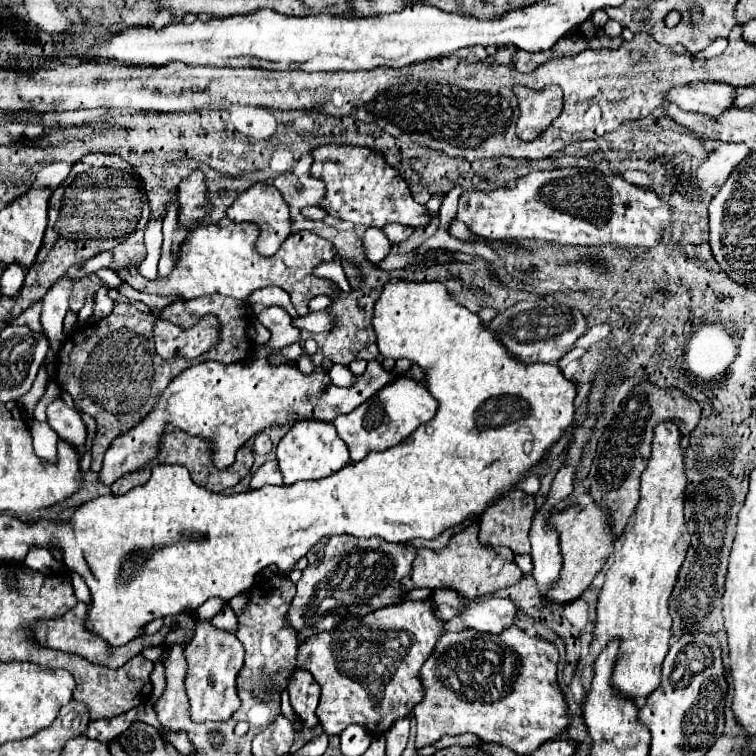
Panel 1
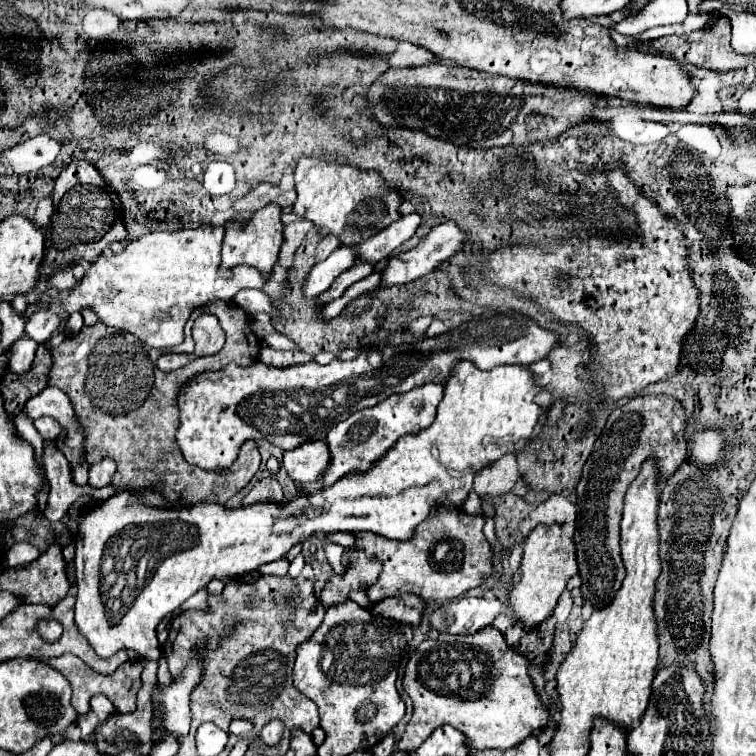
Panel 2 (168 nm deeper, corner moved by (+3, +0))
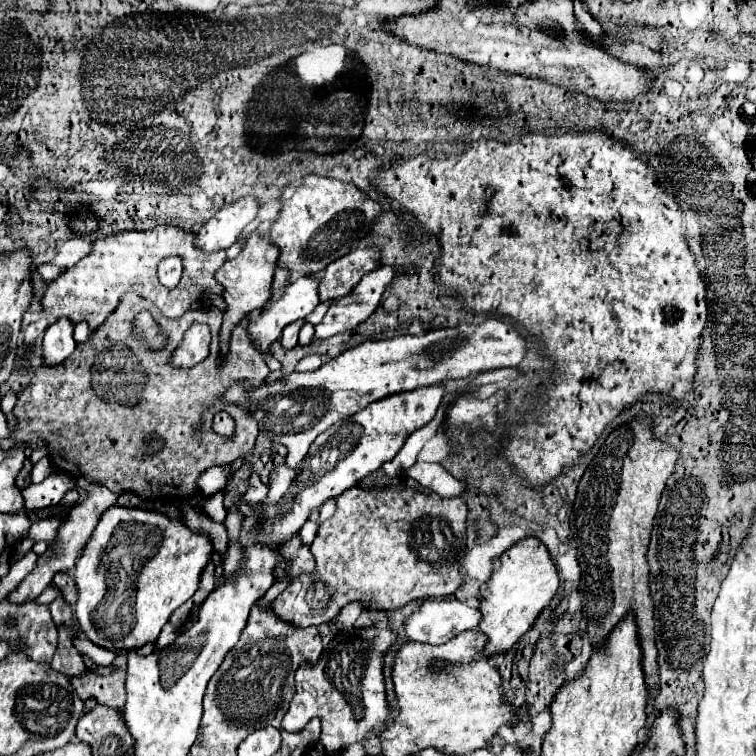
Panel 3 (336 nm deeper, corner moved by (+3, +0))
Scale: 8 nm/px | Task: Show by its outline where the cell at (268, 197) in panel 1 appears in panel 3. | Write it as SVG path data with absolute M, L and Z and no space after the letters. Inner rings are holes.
M253 233L247 239L245 249L231 261L225 261L223 267L215 273L217 283L225 289L223 291L223 301L225 301L225 313L223 313L223 325L221 325L221 355L219 355L219 363L225 361L225 355L229 351L229 337L233 333L233 327L237 327L243 317L247 317L251 311L261 309L269 303L271 299L271 281L273 281L273 273L277 267L277 257L279 257L279 249L269 243L267 239L259 237L257 233Z

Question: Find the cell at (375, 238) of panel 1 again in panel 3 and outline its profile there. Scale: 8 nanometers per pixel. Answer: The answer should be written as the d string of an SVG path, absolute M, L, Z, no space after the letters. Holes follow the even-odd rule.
M315 275L299 277L295 283L291 283L291 285L285 289L285 293L283 293L277 301L265 305L259 315L257 315L257 311L251 313L251 319L249 319L249 323L247 323L245 329L247 329L247 333L249 333L251 343L255 343L255 349L257 349L261 355L267 353L269 345L273 345L275 341L281 339L283 327L287 327L289 323L295 323L295 321L299 321L299 319L305 319L305 317L319 305L317 285L319 285L319 281L317 281Z

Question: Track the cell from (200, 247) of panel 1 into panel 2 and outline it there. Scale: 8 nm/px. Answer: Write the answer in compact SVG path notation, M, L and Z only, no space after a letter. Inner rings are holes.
M201 225L197 229L181 229L173 233L167 231L147 233L131 241L121 255L97 257L97 261L91 265L85 277L73 287L69 295L63 297L63 307L67 313L91 307L99 315L99 321L103 321L109 327L129 331L135 337L139 337L143 343L149 343L151 347L173 347L183 343L183 325L187 323L195 307L201 307L215 299L231 301L241 289L261 289L273 301L285 299L285 293L289 291L289 269L281 267L279 263L273 267L273 271L267 277L255 271L253 267L235 267L235 271L231 271L227 279L221 279L219 277L221 245L223 245L223 227L213 227L213 225Z

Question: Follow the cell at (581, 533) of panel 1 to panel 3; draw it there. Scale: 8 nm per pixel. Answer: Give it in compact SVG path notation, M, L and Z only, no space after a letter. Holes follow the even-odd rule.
M525 537L499 557L499 567L493 569L485 585L487 591L481 595L479 603L479 631L487 637L483 655L491 657L509 651L521 639L521 635L525 635L533 627L541 609L547 607L555 597L559 577L547 547L537 537Z

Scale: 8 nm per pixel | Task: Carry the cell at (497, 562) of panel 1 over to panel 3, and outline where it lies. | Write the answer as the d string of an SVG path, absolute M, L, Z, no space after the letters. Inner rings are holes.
M381 469L361 479L355 487L337 497L337 511L331 519L321 523L311 553L315 559L315 573L303 573L271 603L273 613L291 625L307 627L331 621L341 607L359 601L365 609L389 611L399 609L417 599L447 597L461 585L461 575L453 555L465 551L465 521L467 505L461 497L445 499L435 491L421 487L415 479L399 473L387 477Z

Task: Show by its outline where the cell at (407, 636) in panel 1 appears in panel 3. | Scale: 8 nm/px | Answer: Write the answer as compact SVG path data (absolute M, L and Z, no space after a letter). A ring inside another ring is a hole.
M355 629L351 633L337 633L329 647L321 653L319 663L301 665L295 673L297 691L283 717L281 727L289 733L301 731L309 719L319 717L323 731L321 743L327 753L339 753L339 749L359 743L371 729L385 725L389 717L389 705L383 685L383 653L395 643L391 629Z

